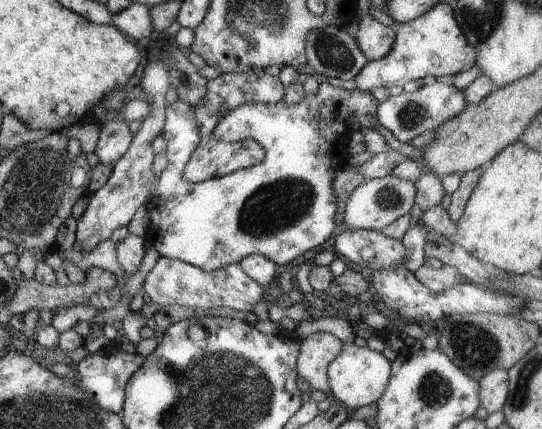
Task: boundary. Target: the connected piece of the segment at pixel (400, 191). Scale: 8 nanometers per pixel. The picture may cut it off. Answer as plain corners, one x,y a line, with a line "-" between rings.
393,174
366,181
363,185
357,187
347,200
344,211
344,226
381,232
387,225
409,213
411,207
413,207
415,195
416,187
414,183
399,179

